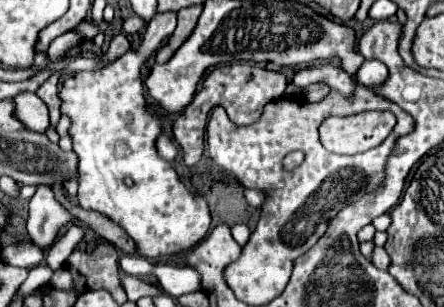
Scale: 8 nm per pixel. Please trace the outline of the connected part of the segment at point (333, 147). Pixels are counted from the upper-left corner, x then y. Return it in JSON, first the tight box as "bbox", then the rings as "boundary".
{"bbox":[320,111,396,155],"boundary":[[[366,111],[350,117],[330,117],[320,127],[322,145],[332,153],[356,155],[382,143],[396,117],[388,111]]]}

